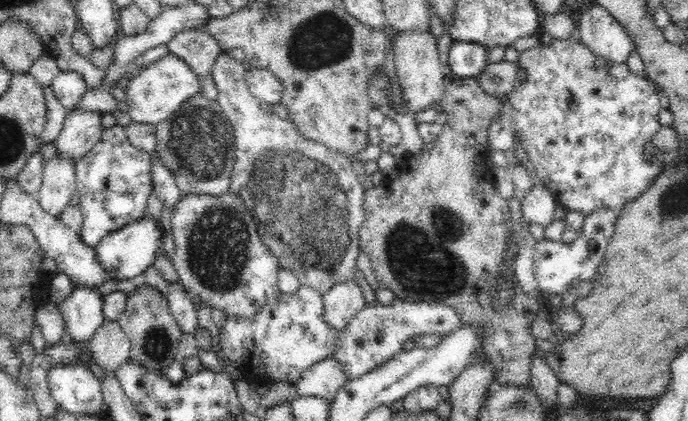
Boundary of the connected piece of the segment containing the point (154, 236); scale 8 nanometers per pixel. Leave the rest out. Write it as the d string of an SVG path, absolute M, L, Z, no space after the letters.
M144 215L140 220L107 234L95 246L96 258L108 273L112 273L112 280L134 278L153 266L156 254L162 246L162 234L164 229L160 223L152 215Z

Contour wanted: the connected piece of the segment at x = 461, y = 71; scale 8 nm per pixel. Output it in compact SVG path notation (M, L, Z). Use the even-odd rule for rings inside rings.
M453 41L448 49L447 66L456 76L477 77L487 66L489 51L481 44Z

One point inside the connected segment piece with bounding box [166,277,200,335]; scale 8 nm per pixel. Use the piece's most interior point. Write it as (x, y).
(182, 309)

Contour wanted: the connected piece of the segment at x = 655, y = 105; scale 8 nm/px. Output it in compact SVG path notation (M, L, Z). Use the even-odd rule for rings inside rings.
M573 38L538 42L520 53L518 65L525 70L527 79L523 83L516 82L499 116L490 122L488 145L502 152L513 150L514 136L519 136L537 176L555 194L560 206L576 210L585 217L602 208L620 212L652 186L667 159L662 159L662 155L653 159L644 157L646 144L660 130L658 119L663 110L658 97L660 89L650 77L636 75L627 62L598 60L592 49Z

